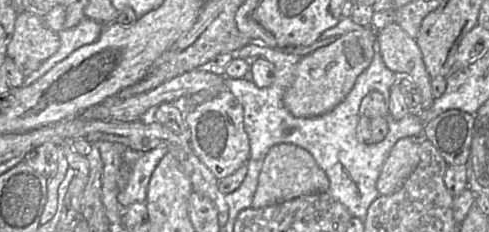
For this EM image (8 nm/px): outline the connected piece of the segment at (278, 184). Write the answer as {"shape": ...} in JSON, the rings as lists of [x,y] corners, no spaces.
{"shape":[[[276,144],[268,151],[263,161],[250,208],[260,209],[301,196],[327,192],[329,186],[327,175],[307,150],[294,144]]]}

